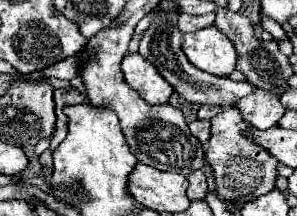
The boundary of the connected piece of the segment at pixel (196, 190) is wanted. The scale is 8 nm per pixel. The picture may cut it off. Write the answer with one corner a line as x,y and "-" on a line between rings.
193,170
193,174
187,176
189,188
187,188
187,196
189,200
203,200
207,194
207,182
201,170

